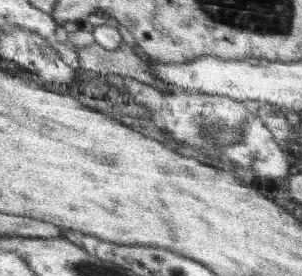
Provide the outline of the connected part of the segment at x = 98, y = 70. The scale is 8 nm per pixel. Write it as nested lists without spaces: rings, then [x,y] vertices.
[[[124,41],[114,50],[103,49],[97,44],[74,47],[74,50],[80,66],[90,74],[129,76],[165,93],[175,91],[171,85],[154,77],[150,72],[150,66]]]

